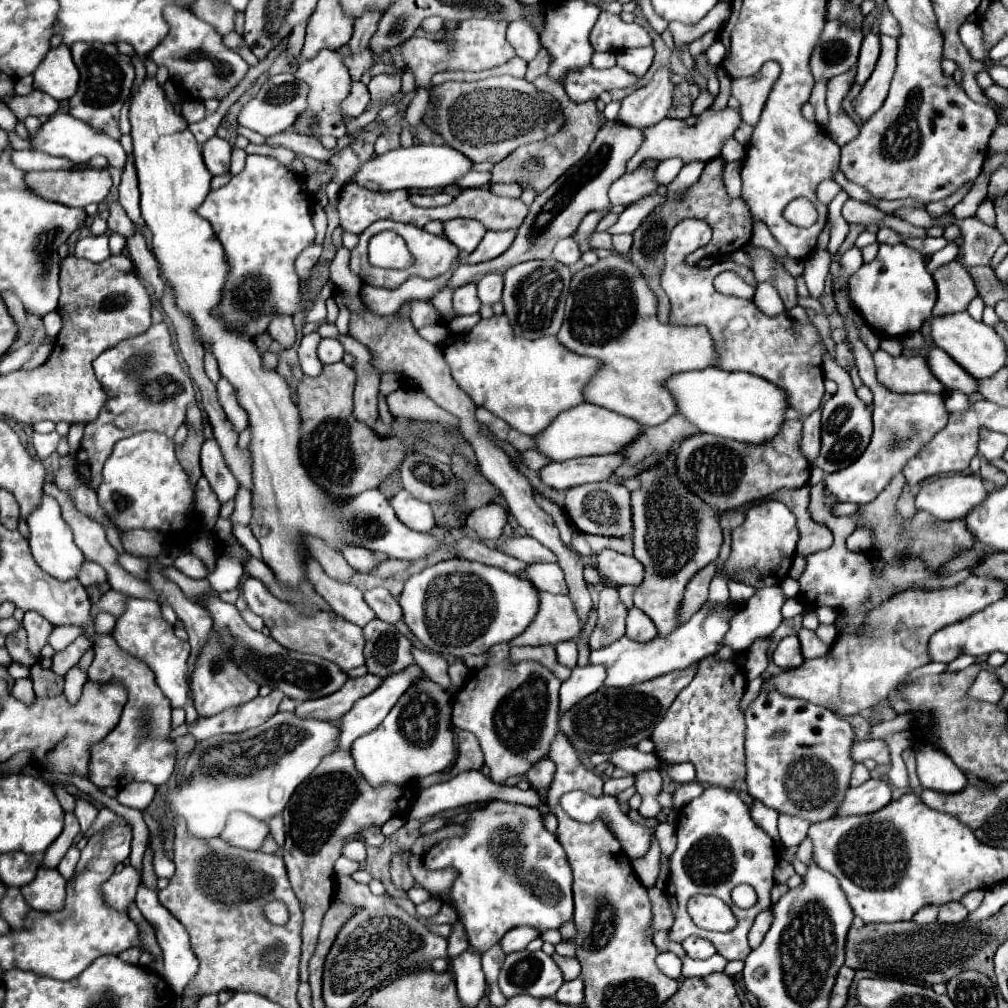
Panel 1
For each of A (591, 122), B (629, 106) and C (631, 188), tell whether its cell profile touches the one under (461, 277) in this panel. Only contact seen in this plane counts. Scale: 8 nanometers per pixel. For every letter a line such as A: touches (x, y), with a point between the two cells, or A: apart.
A: touches (575, 163)
B: touches (630, 124)
C: touches (610, 186)

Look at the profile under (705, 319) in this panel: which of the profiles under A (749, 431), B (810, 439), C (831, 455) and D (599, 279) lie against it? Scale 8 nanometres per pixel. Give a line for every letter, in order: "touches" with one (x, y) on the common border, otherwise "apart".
A: touches (760, 377)
B: touches (810, 413)
C: touches (821, 363)
D: touches (708, 333)

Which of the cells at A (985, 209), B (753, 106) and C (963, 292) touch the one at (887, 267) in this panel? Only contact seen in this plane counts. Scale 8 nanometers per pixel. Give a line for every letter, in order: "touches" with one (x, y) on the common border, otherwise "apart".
A: apart
B: apart
C: touches (937, 294)

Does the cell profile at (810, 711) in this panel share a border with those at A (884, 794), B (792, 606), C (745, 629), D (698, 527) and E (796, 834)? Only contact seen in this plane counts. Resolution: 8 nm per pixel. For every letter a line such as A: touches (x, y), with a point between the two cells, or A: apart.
A: touches (842, 802)
B: apart
C: apart
D: apart
E: touches (796, 817)

